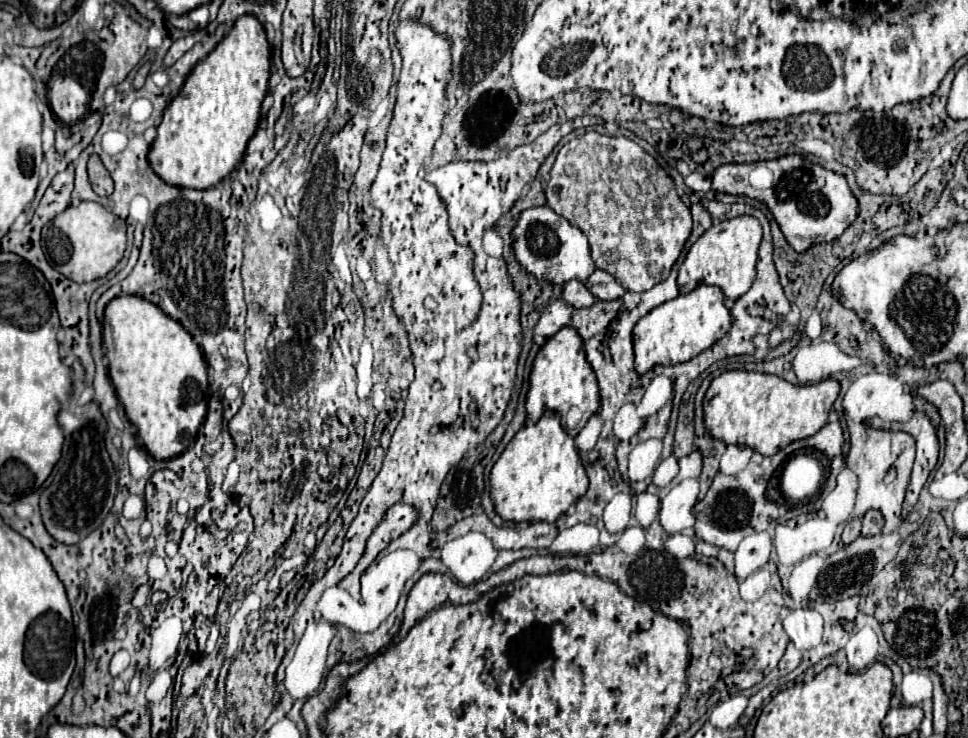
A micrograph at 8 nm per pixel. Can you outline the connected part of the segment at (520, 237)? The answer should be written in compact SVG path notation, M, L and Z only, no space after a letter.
M549 206L523 210L513 230L513 238L515 238L513 250L521 268L535 276L537 280L547 280L551 284L567 284L569 280L577 278L581 282L587 282L587 278L597 268L595 262L591 260L587 236L579 228L563 220L563 216L555 214Z

